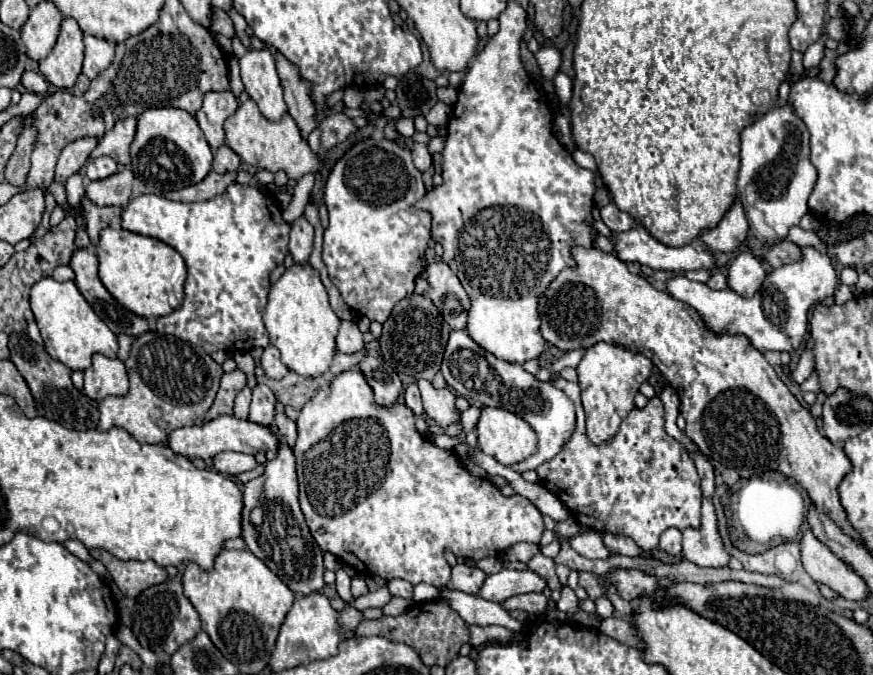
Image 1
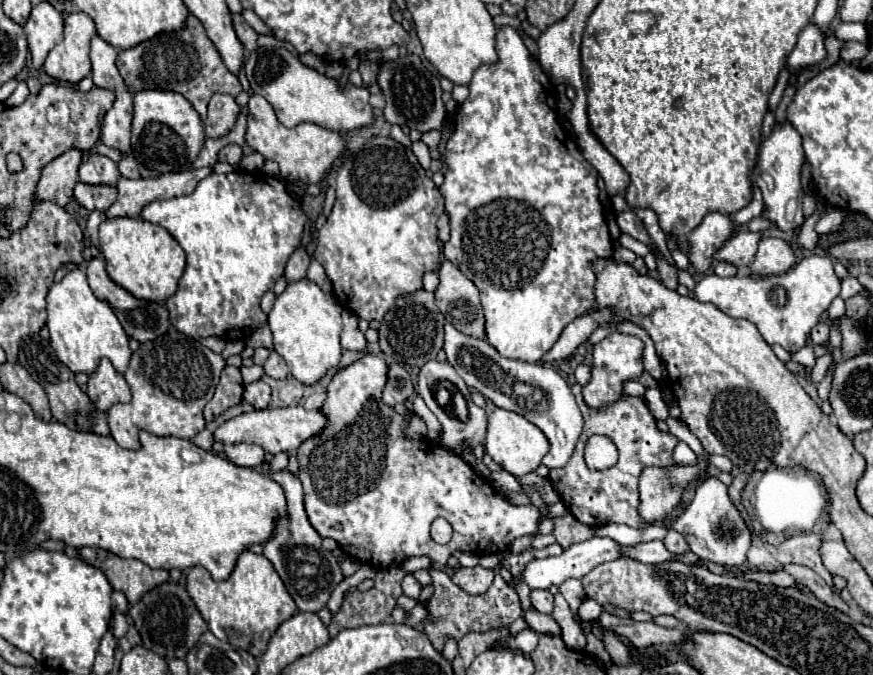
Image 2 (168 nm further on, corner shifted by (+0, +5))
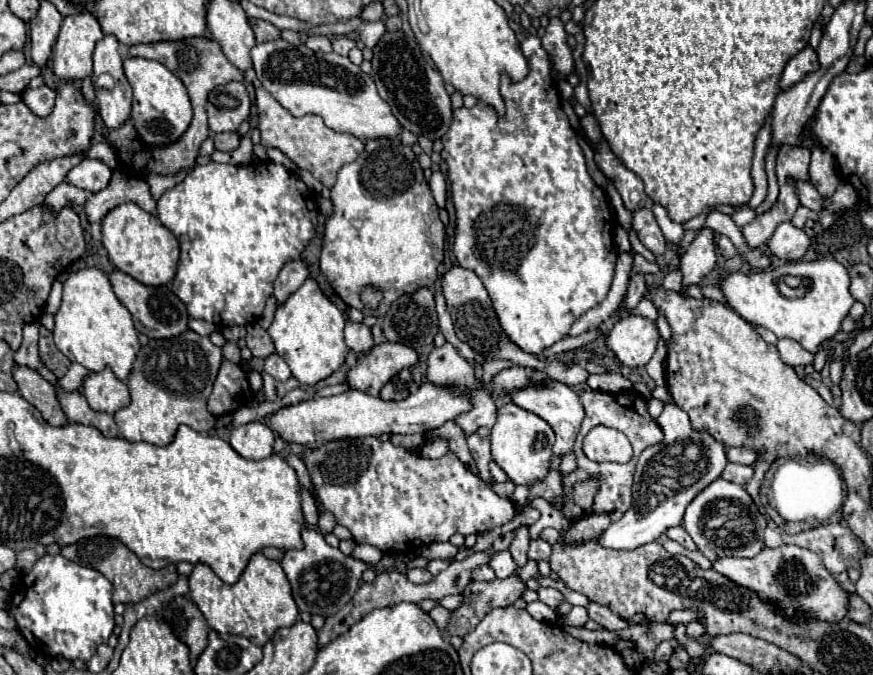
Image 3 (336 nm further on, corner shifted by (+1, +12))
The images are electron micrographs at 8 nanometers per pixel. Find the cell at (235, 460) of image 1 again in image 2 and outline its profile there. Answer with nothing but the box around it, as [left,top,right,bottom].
[224,442,264,468]

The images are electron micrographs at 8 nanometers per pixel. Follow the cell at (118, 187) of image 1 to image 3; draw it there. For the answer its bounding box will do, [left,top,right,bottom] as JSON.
[45,183,93,207]

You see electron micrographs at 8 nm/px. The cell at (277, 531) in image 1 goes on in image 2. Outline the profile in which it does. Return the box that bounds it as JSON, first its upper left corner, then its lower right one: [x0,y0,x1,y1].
[264,470,346,612]

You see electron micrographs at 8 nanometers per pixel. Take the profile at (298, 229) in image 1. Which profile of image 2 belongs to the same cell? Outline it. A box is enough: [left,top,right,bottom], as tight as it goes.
[284,248,310,282]

